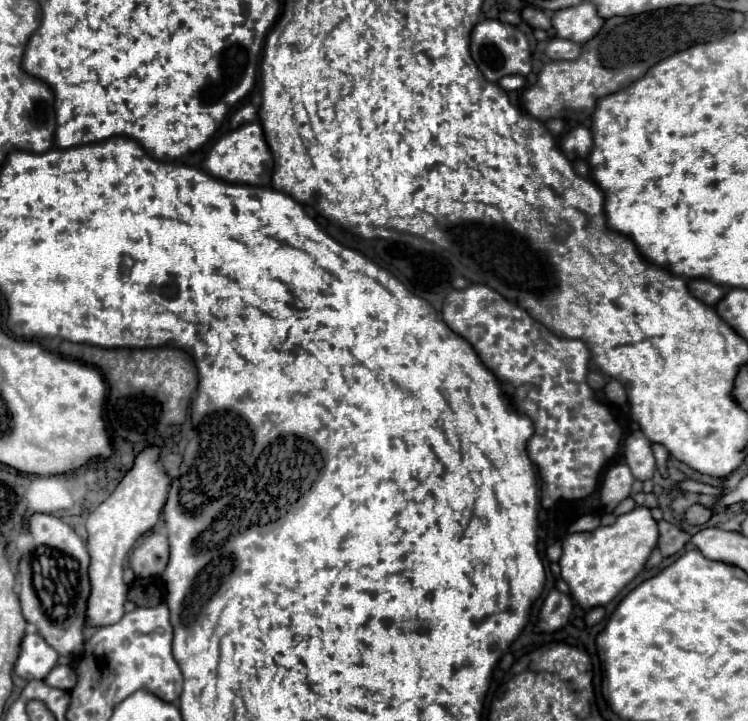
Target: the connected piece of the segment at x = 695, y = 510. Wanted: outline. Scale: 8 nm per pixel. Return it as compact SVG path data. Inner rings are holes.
M696 504L696 506L692 506L692 508L686 512L686 520L688 520L688 524L704 524L704 522L710 518L710 514L712 514L712 512L710 512L708 508Z

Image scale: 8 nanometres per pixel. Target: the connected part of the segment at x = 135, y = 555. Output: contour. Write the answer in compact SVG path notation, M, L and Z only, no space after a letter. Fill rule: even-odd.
M152 532L130 554L130 568L138 578L162 576L166 564L168 564L168 538L162 532Z

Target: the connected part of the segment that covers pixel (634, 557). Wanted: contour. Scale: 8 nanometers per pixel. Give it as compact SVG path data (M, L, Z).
M644 506L634 508L632 512L620 516L616 520L616 524L612 524L612 526L600 526L592 532L578 532L578 534L566 536L562 540L562 556L560 556L558 564L560 564L560 576L568 584L572 600L576 600L580 608L596 608L596 606L608 604L644 568L656 542L658 542L658 526L656 526L650 510Z

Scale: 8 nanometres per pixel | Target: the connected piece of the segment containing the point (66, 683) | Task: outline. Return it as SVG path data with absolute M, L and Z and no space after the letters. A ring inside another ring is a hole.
M56 666L44 680L48 686L60 688L60 690L72 690L76 686L76 672L72 666Z

